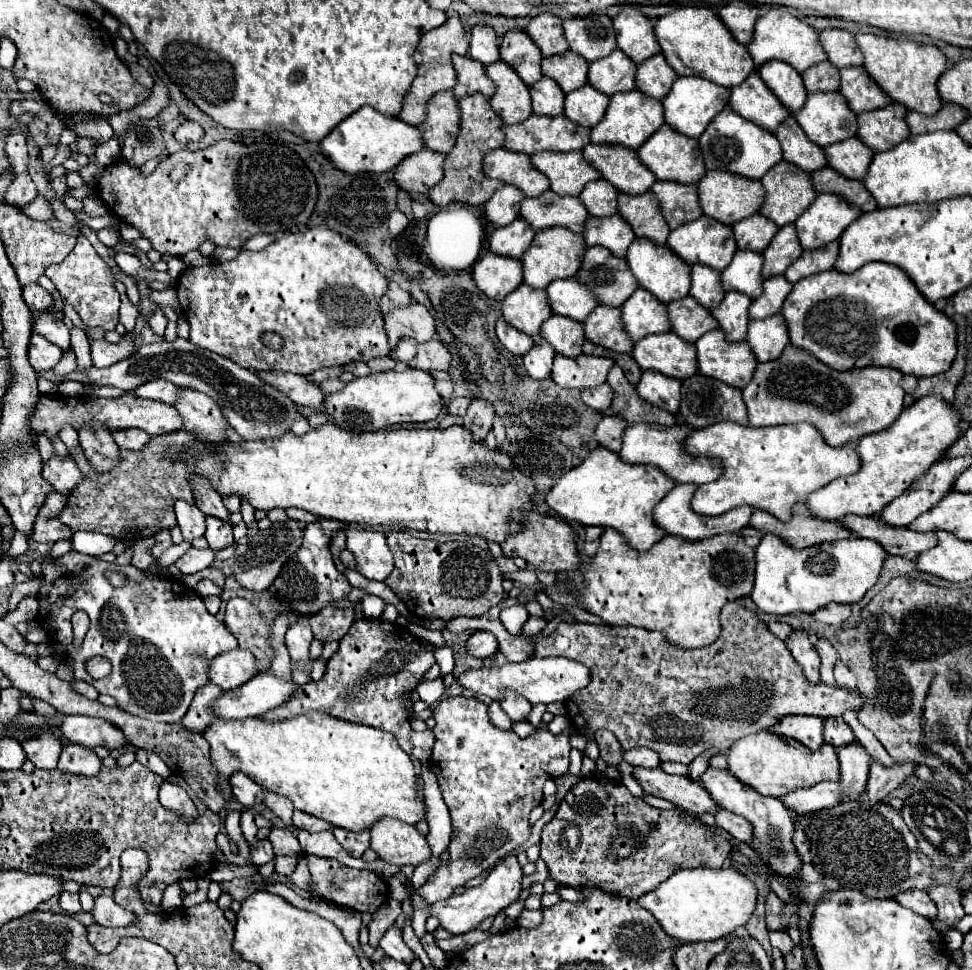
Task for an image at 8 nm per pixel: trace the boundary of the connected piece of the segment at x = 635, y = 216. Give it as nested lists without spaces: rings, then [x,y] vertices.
[[[651,192],[629,196],[619,194],[619,214],[633,226],[637,238],[649,238],[663,246],[669,236],[669,226],[661,214],[659,202]]]

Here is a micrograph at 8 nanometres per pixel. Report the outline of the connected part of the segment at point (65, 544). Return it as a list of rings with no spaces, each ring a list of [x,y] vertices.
[[[59,540],[59,542],[55,542],[55,544],[51,546],[49,556],[51,556],[51,558],[59,558],[59,556],[71,552],[71,548],[73,548],[73,542],[71,542],[71,540]]]

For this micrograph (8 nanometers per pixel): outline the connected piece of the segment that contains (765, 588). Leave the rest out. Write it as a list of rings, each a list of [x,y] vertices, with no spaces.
[[[765,534],[757,546],[753,602],[767,614],[815,612],[831,602],[855,604],[877,582],[887,554],[869,538],[849,538],[817,544],[811,548],[791,548],[779,536]]]

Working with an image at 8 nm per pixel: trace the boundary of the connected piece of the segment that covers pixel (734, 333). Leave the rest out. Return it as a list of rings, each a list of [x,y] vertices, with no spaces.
[[[731,290],[725,294],[723,302],[711,310],[711,314],[719,320],[721,330],[725,332],[729,342],[741,342],[745,340],[745,330],[749,324],[749,306],[751,298],[745,294],[739,294],[737,290]]]

